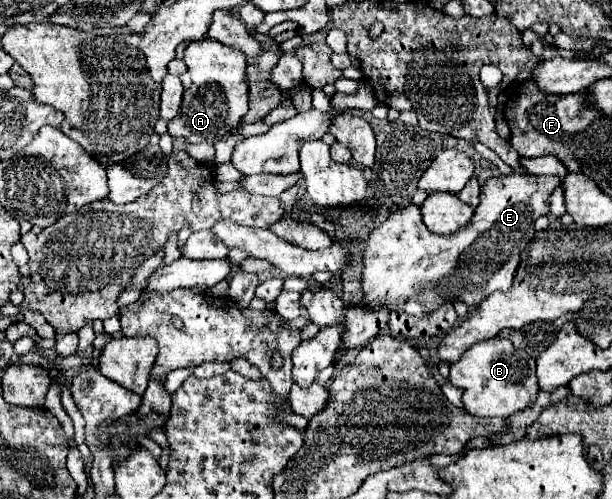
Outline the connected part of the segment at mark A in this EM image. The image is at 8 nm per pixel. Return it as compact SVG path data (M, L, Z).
M214 40L190 42L184 62L188 72L180 76L184 84L184 96L178 116L168 124L172 138L188 142L214 144L238 130L242 116L248 112L248 82L246 82L246 58L242 52L234 52Z

